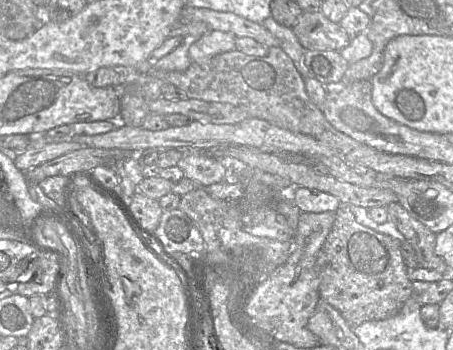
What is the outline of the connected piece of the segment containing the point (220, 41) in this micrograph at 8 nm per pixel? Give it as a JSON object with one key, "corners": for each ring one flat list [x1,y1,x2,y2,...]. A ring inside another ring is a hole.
{"corners":[[210,30,189,48,191,63,203,62,220,53,236,50,236,36,218,30]]}

